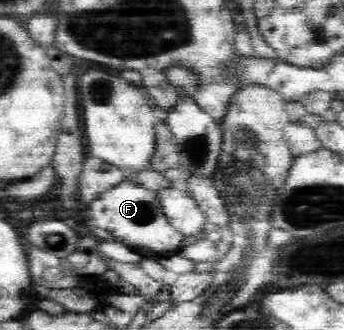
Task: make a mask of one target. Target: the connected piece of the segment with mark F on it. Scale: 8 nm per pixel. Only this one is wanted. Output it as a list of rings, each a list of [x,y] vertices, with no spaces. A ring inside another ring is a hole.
[[[121,182],[103,191],[87,208],[92,228],[106,230],[119,240],[125,240],[127,246],[136,248],[144,257],[157,258],[178,252],[185,237],[171,225],[169,217],[163,214],[157,192],[133,182]]]

